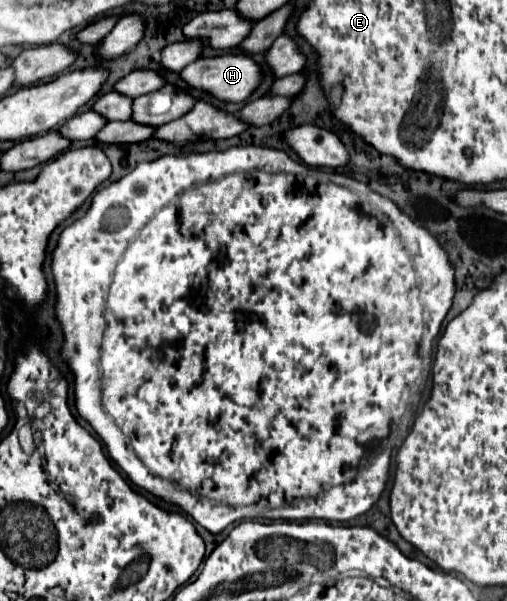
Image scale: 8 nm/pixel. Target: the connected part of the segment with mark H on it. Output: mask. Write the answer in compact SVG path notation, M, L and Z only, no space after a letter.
M232 52L232 54L212 56L212 58L200 58L192 64L188 64L180 72L180 78L190 88L202 90L220 102L244 102L252 94L252 90L260 84L262 72L260 72L260 66L250 56L246 56L242 52Z

